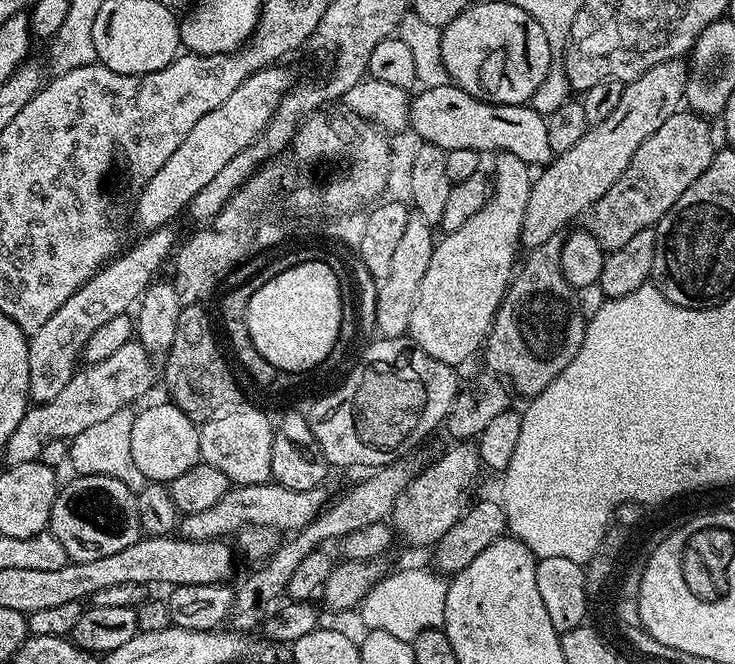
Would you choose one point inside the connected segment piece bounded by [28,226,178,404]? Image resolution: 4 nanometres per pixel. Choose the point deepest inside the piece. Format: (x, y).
(54, 349)

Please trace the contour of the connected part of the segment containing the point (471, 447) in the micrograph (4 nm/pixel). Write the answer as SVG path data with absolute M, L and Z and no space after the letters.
M456 442L448 447L452 448L446 449L421 476L420 473L413 475L412 481L405 486L402 494L398 494L392 507L390 523L393 529L398 533L399 539L401 536L406 543L413 544L416 548L426 547L425 549L427 549L429 546L435 545L436 540L442 538L442 534L446 534L446 530L450 530L450 526L454 526L454 522L458 522L458 518L464 516L473 499L472 483L475 482L476 475L482 472L480 453L475 443Z

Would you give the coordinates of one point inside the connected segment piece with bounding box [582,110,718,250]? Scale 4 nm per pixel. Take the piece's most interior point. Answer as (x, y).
(654, 180)

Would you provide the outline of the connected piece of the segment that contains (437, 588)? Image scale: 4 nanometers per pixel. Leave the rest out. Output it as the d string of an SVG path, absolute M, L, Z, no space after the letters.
M431 567L428 568L404 568L401 572L389 571L381 576L358 605L360 620L365 624L365 629L394 634L394 638L410 642L418 638L422 630L441 627L446 610L448 580Z

